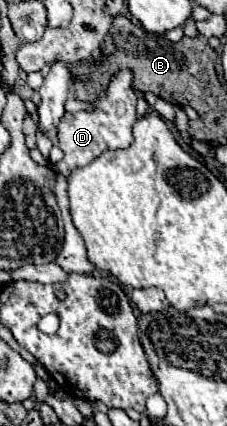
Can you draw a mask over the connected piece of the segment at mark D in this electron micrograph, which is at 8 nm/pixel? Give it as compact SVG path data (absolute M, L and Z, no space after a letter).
M123 69L111 77L103 95L93 101L93 111L65 113L57 127L59 129L57 141L61 151L65 153L65 157L57 163L57 171L67 177L69 171L91 163L95 157L103 155L105 151L127 149L133 143L131 127L137 119L135 105L137 105L137 95L133 91L133 73L129 69Z

